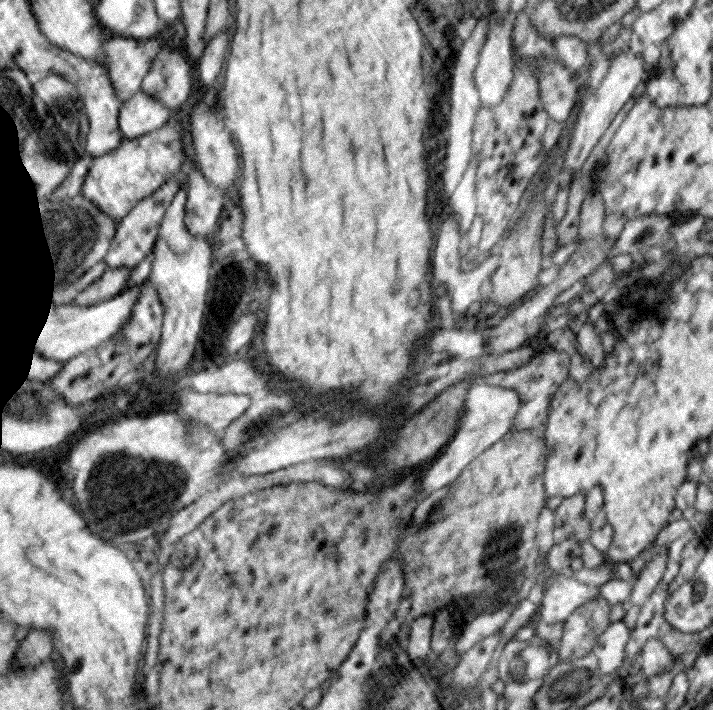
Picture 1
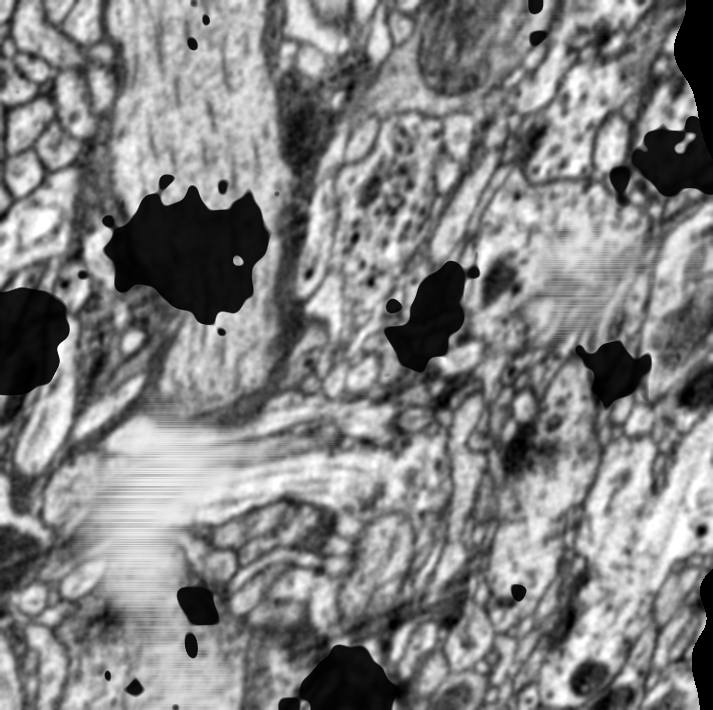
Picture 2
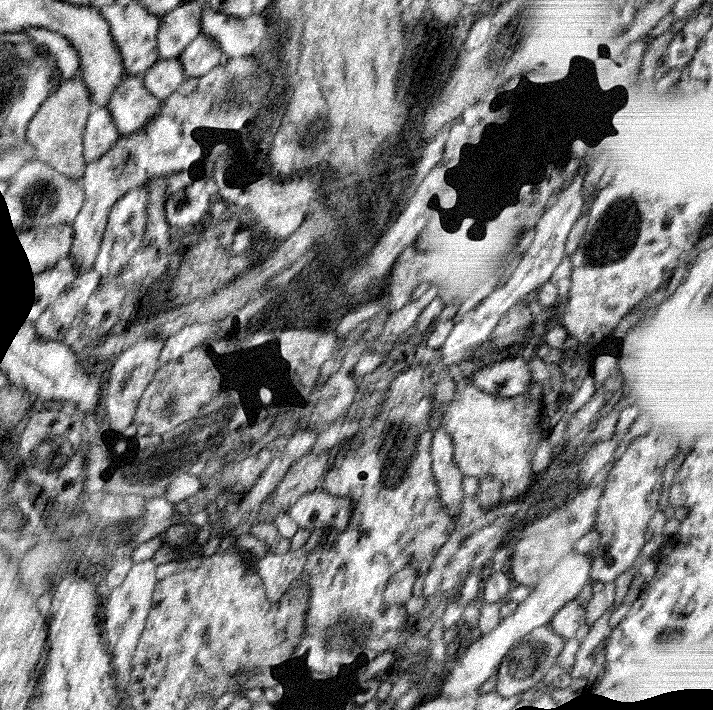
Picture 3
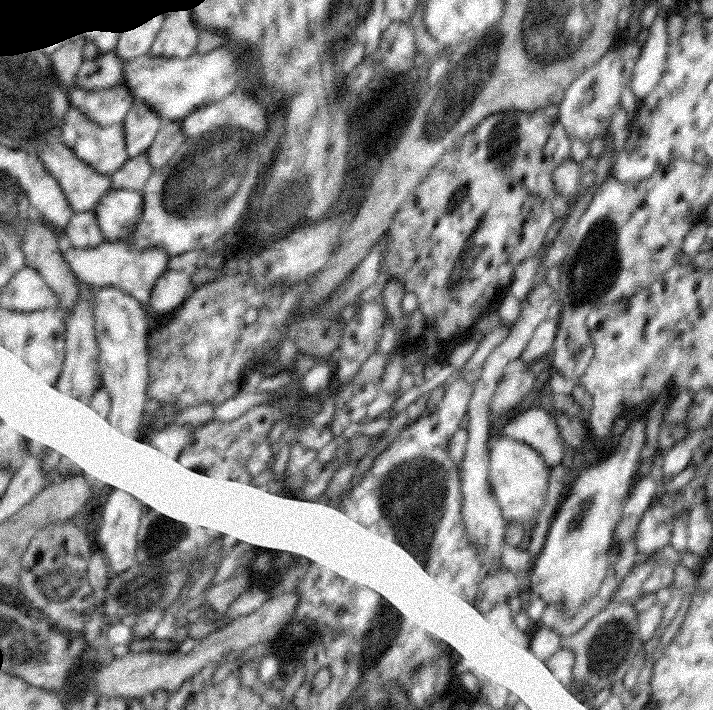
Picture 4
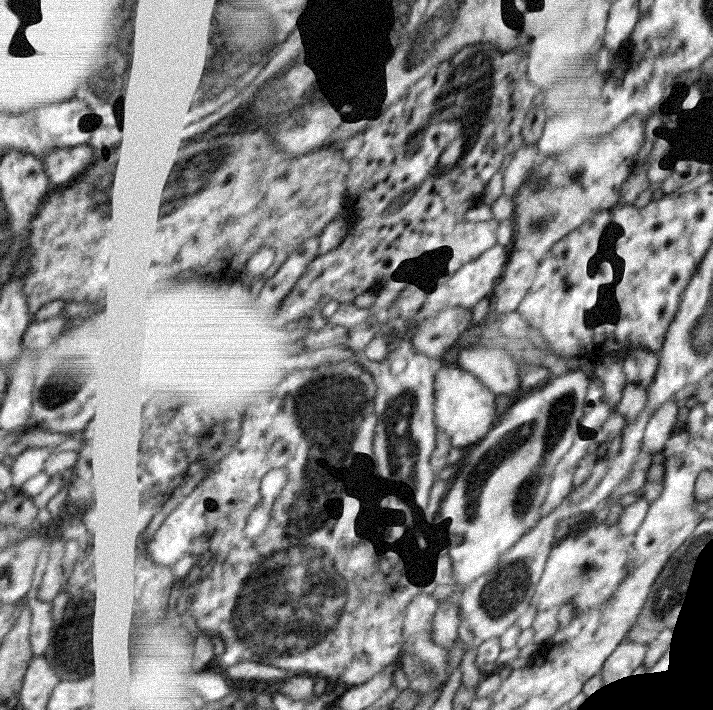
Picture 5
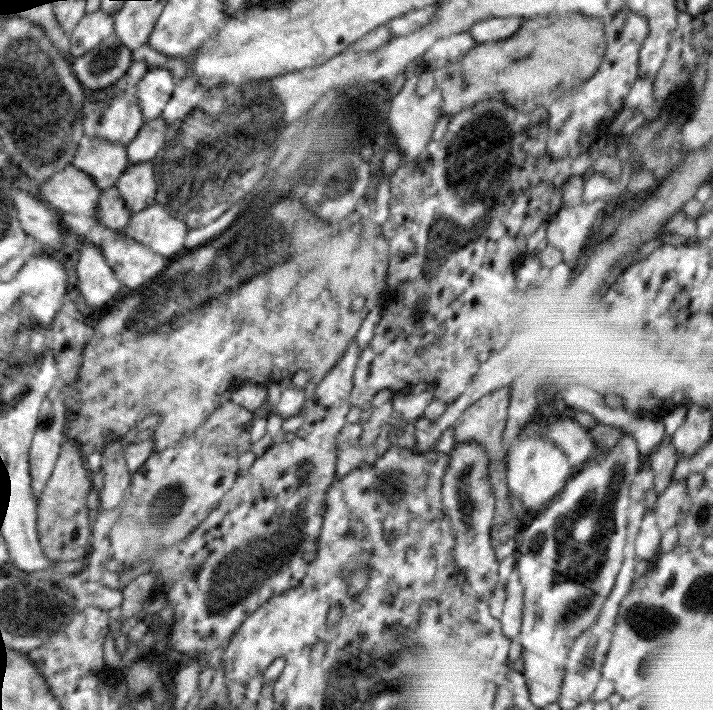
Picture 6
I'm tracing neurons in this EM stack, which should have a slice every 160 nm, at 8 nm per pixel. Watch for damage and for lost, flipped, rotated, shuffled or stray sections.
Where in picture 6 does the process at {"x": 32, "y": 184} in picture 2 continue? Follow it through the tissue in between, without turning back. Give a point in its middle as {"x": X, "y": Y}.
{"x": 152, "y": 138}

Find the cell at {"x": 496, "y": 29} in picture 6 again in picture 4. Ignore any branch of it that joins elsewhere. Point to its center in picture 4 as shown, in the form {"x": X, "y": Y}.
{"x": 459, "y": 10}

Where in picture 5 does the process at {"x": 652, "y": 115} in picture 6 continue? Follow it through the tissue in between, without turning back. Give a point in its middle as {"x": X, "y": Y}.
{"x": 622, "y": 20}

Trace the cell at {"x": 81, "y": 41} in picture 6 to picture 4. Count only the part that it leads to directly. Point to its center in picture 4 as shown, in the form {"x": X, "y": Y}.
{"x": 105, "y": 71}

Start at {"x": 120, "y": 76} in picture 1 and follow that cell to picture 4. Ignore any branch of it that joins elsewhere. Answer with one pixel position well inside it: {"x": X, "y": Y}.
{"x": 142, "y": 126}

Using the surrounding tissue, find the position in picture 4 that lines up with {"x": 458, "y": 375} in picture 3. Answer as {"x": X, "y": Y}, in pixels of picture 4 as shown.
{"x": 468, "y": 421}

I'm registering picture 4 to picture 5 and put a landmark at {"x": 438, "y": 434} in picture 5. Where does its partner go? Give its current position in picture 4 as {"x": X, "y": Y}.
{"x": 513, "y": 511}

